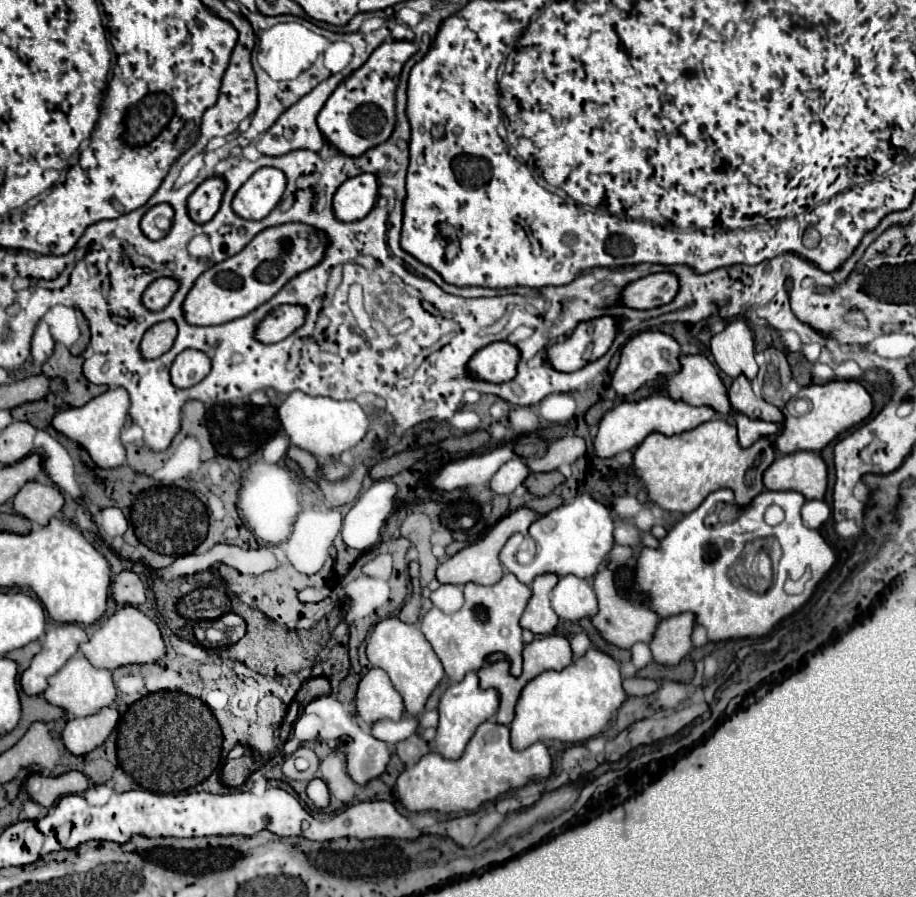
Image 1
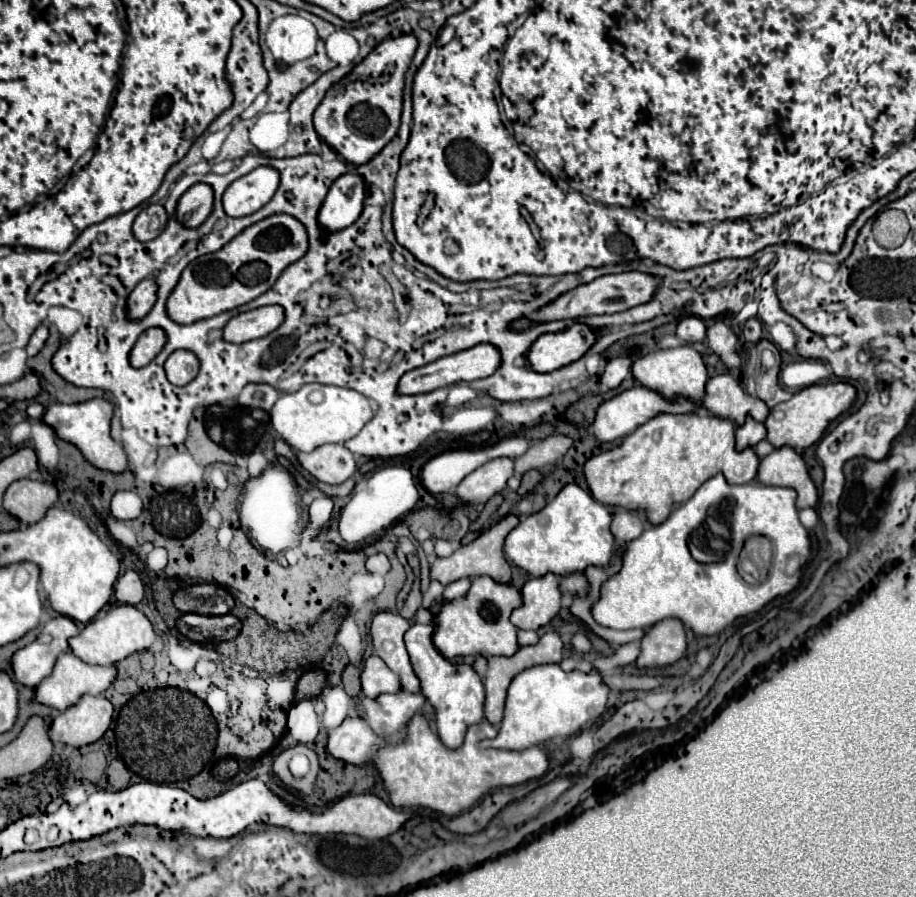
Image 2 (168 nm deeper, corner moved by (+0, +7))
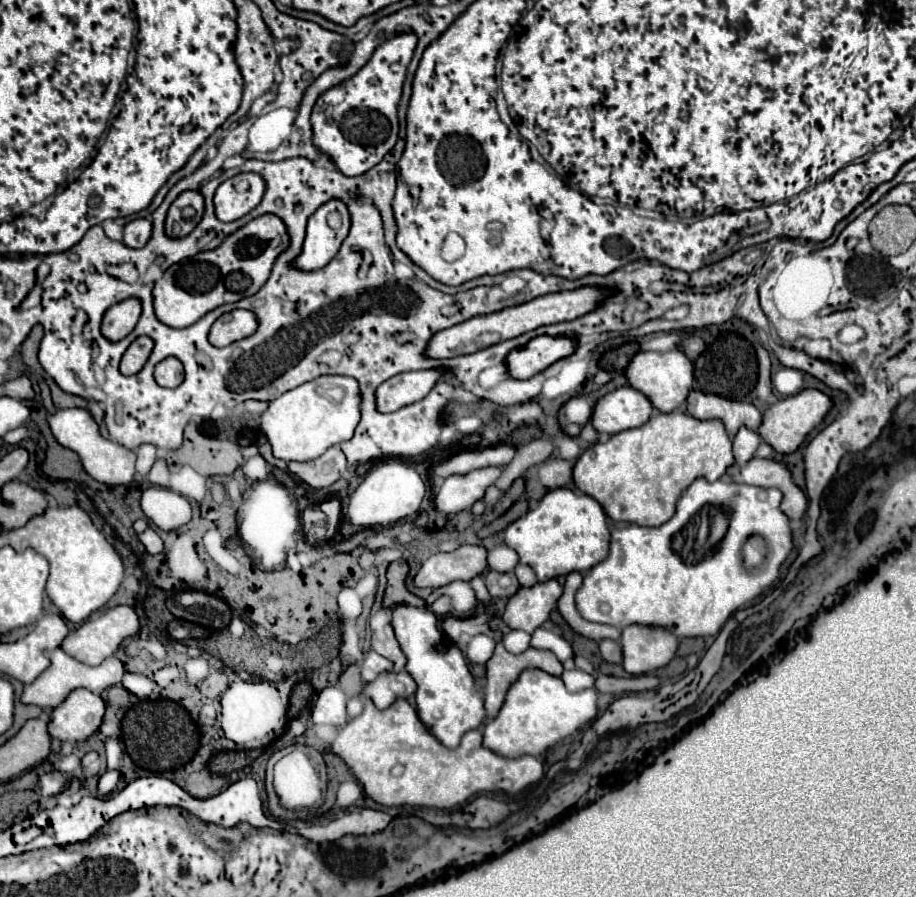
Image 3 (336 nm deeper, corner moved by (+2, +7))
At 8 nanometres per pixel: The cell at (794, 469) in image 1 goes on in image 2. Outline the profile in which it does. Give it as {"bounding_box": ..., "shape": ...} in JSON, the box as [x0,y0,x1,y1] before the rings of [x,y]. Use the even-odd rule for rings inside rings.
{"bounding_box":[757,447,817,509],"shape":[[[791,447],[771,451],[761,459],[757,481],[763,485],[791,487],[797,491],[797,509],[817,507],[817,489],[807,473],[805,461]]]}

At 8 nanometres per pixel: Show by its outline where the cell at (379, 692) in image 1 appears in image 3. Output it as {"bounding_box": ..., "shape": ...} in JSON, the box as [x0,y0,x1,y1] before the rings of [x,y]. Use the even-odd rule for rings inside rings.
{"bounding_box":[361,651,393,681],"shape":[[[369,651],[365,661],[363,661],[363,667],[361,667],[361,677],[363,681],[373,681],[379,673],[385,673],[385,671],[393,671],[393,665],[391,661],[387,661],[385,657],[377,655],[375,651]]]}

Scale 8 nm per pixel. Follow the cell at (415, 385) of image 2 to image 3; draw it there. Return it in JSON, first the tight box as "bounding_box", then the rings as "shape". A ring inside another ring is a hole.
{"bounding_box":[375,367,451,413],"shape":[[[437,367],[423,371],[407,371],[387,379],[383,385],[379,385],[375,393],[377,409],[381,413],[391,413],[405,405],[421,401],[447,373],[451,373],[447,367]]]}

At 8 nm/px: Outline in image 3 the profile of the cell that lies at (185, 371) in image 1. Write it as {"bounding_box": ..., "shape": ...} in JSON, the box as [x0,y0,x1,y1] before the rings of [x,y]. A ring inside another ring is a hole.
{"bounding_box":[155,357,185,387],"shape":[[[167,357],[155,367],[155,381],[161,387],[179,387],[185,379],[183,363],[177,357]]]}

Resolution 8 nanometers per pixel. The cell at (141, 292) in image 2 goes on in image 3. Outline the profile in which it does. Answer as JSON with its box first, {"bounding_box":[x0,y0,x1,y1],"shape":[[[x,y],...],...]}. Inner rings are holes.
{"bounding_box":[101,297,141,341],"shape":[[[129,297],[125,301],[115,303],[111,309],[107,309],[101,331],[109,341],[119,341],[135,329],[139,317],[141,317],[141,301]]]}

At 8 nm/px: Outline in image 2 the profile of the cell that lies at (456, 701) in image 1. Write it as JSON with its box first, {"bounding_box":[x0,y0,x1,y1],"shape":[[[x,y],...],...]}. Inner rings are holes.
{"bounding_box":[405,623,485,749],"shape":[[[413,623],[405,633],[405,647],[409,651],[413,671],[421,681],[421,693],[435,707],[435,725],[443,745],[449,749],[457,749],[463,745],[467,729],[483,721],[485,687],[481,677],[471,669],[471,665],[453,663],[435,649],[431,639],[435,628],[435,623],[429,623],[429,625]]]}

